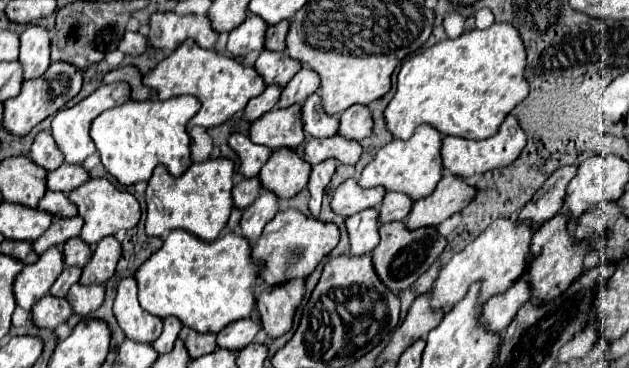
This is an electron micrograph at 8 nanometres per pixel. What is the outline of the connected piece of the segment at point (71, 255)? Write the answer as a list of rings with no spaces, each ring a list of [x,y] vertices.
[[[78,236],[70,238],[62,250],[66,256],[66,266],[86,266],[86,262],[92,258],[92,246]]]

